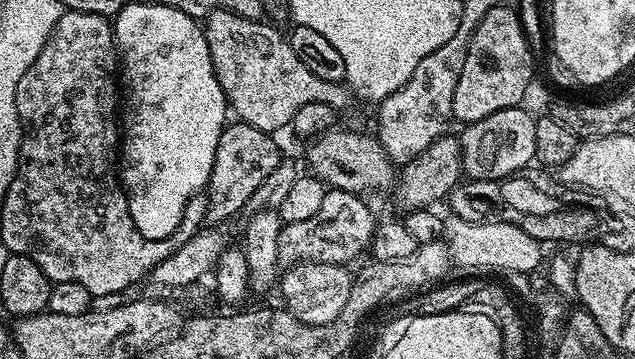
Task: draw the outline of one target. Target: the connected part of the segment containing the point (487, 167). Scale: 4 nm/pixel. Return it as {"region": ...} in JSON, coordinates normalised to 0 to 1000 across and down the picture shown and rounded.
{"region":[[[820,292],[780,309],[767,329],[735,348],[724,379],[732,487],[745,501],[787,501],[824,476],[824,465],[844,437],[843,348],[843,320]]]}

